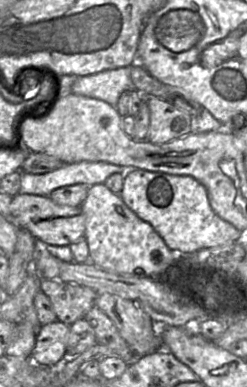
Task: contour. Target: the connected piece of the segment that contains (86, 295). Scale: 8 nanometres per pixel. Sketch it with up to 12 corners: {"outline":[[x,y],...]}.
{"outline":[[42,279],[57,320],[84,319],[98,296],[89,287]]}

